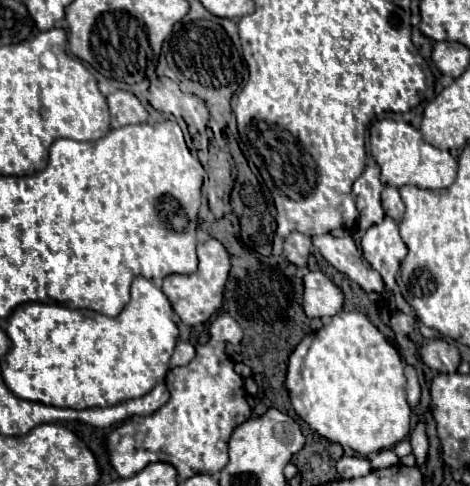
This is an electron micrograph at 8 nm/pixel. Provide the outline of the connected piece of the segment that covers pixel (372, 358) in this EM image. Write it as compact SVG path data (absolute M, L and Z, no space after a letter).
M336 313L324 323L322 329L312 335L306 335L296 345L288 361L286 389L298 417L306 421L324 439L348 445L362 457L386 447L394 447L408 435L412 411L406 401L404 385L404 363L398 351L384 339L384 335L368 321L364 313Z

